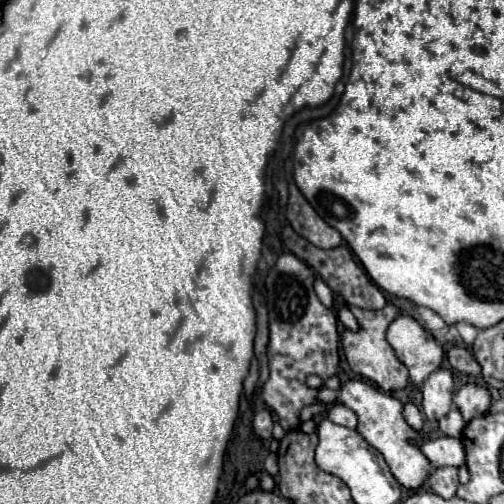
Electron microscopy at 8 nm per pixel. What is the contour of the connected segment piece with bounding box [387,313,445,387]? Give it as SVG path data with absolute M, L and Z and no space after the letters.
M401 313L401 315L389 325L389 329L387 329L387 341L389 341L389 345L395 349L397 357L401 359L401 363L407 365L411 383L413 383L415 387L421 387L421 383L423 383L433 371L437 371L437 369L441 367L443 359L445 359L443 347L433 339L431 333L427 333L427 331L419 325L419 321L417 321L415 317L411 317L411 315L407 315L407 313Z

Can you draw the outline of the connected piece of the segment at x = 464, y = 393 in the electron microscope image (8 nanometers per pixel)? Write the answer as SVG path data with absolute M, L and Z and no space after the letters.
M465 385L461 387L455 397L453 397L453 403L457 405L457 409L461 411L465 423L469 423L471 419L479 417L479 415L485 415L487 409L489 409L489 403L491 403L491 395L485 387L479 387L479 385Z

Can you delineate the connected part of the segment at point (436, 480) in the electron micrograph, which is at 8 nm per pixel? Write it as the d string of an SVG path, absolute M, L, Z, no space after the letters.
M443 467L431 473L431 489L443 499L453 499L459 487L459 467Z

